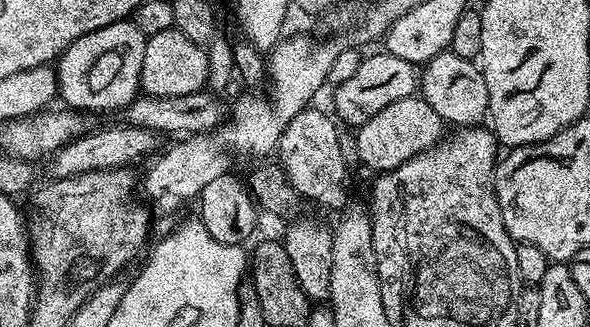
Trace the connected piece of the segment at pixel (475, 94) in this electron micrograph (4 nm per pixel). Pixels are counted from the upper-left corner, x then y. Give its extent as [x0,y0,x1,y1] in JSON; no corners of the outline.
[418,49,489,128]

